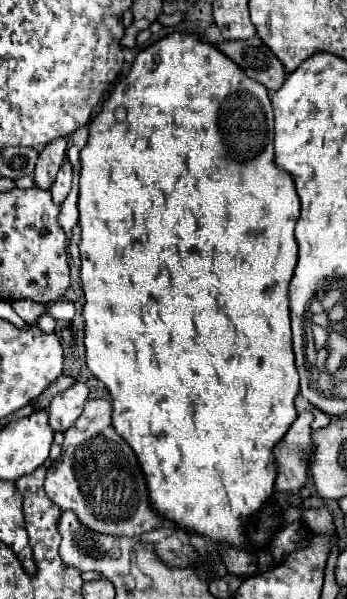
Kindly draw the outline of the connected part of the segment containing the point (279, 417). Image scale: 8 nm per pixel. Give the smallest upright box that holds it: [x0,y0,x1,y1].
[79,32,299,546]

